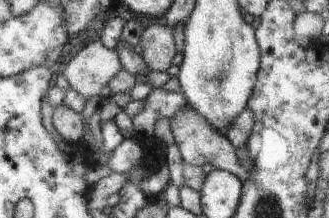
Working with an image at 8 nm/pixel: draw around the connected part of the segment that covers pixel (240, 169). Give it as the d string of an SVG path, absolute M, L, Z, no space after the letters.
M189 104L175 112L169 120L171 133L175 143L181 152L183 163L202 166L212 165L215 169L222 169L235 175L241 181L246 180L249 171L246 170L237 159L234 145L221 133L219 133L194 107Z

